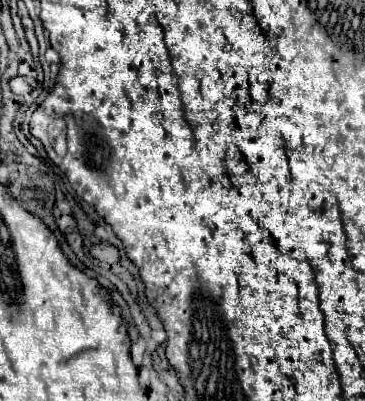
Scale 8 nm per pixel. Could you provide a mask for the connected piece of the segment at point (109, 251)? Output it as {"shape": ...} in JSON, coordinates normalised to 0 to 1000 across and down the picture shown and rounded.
{"shape":[[[266,601],[255,616],[249,616],[249,636],[266,641],[271,651],[288,651],[288,656],[326,656],[332,651],[332,631],[315,611],[299,611],[282,601]]]}

